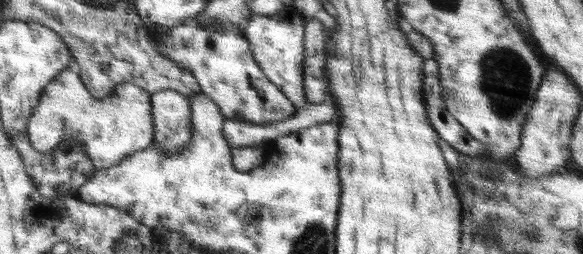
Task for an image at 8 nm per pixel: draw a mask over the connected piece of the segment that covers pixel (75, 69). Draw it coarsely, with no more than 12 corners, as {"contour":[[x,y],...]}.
{"contour":[[75,64],[42,91],[30,147],[83,144],[94,171],[153,144],[151,94],[92,96]]}

